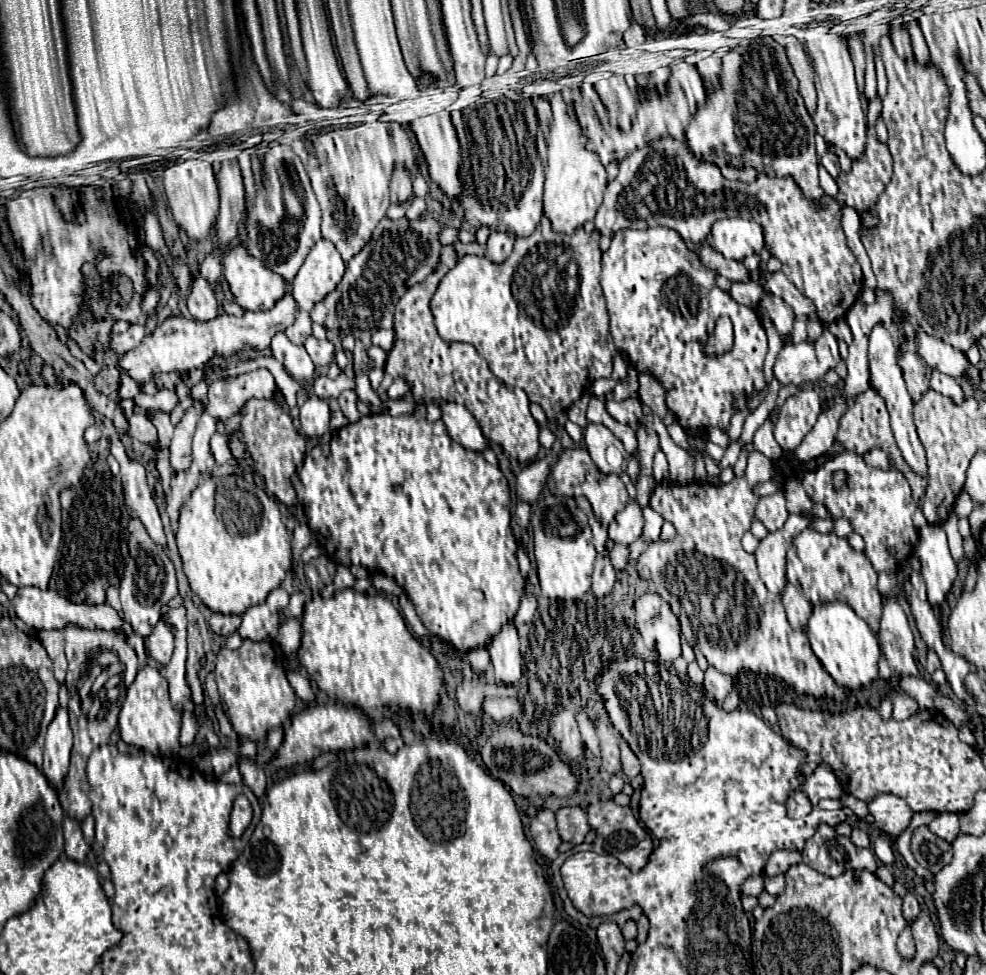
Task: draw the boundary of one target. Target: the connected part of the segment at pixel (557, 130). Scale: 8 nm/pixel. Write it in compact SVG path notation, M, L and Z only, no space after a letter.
M561 92L551 98L553 122L547 138L547 176L543 194L543 212L551 220L553 230L571 234L577 226L593 220L597 208L603 202L603 192L607 188L607 170L595 152L587 148L587 136L577 120L575 102L567 102Z

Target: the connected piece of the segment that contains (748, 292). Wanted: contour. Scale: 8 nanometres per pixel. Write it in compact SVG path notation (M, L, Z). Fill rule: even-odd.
M751 280L749 282L737 282L737 284L733 284L729 292L731 292L731 296L733 296L735 302L741 302L743 306L749 306L749 308L757 306L761 294L768 294L759 284L755 284Z

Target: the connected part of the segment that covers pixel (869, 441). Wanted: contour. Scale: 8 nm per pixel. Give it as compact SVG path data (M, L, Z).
M869 386L865 392L857 394L851 404L847 406L845 414L839 418L839 430L835 434L835 440L841 444L843 450L847 452L855 452L859 456L865 456L869 450L873 448L881 448L889 454L893 466L907 478L909 486L911 486L911 492L913 492L913 502L919 502L926 491L927 481L921 476L915 476L909 466L905 466L905 460L901 458L899 450L897 450L897 444L895 444L895 438L893 438L893 432L891 432L891 424L889 424L889 412L887 412L887 406L885 406L885 400L883 396L873 388Z

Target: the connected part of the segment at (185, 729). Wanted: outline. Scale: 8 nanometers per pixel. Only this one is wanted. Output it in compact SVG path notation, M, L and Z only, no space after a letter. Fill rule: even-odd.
M185 710L183 712L183 722L181 722L181 746L189 746L195 740L197 730L199 730L199 724L197 724L195 714Z

